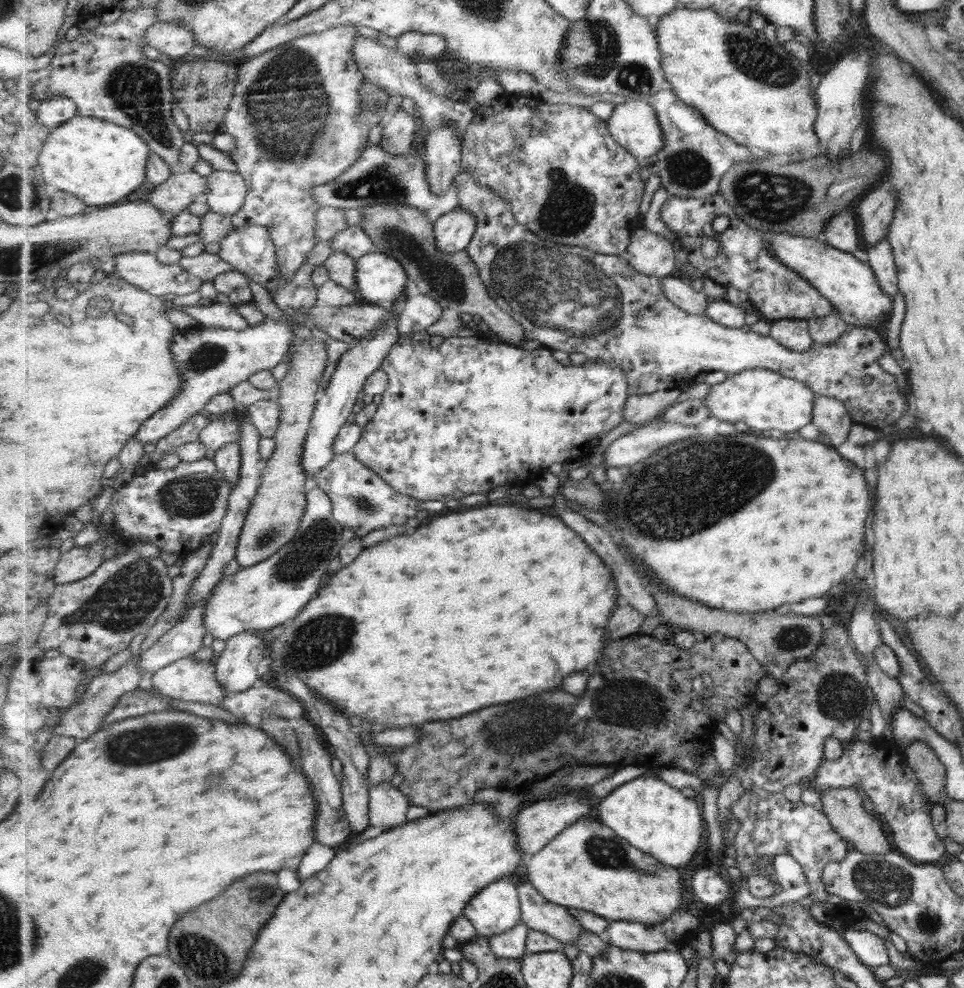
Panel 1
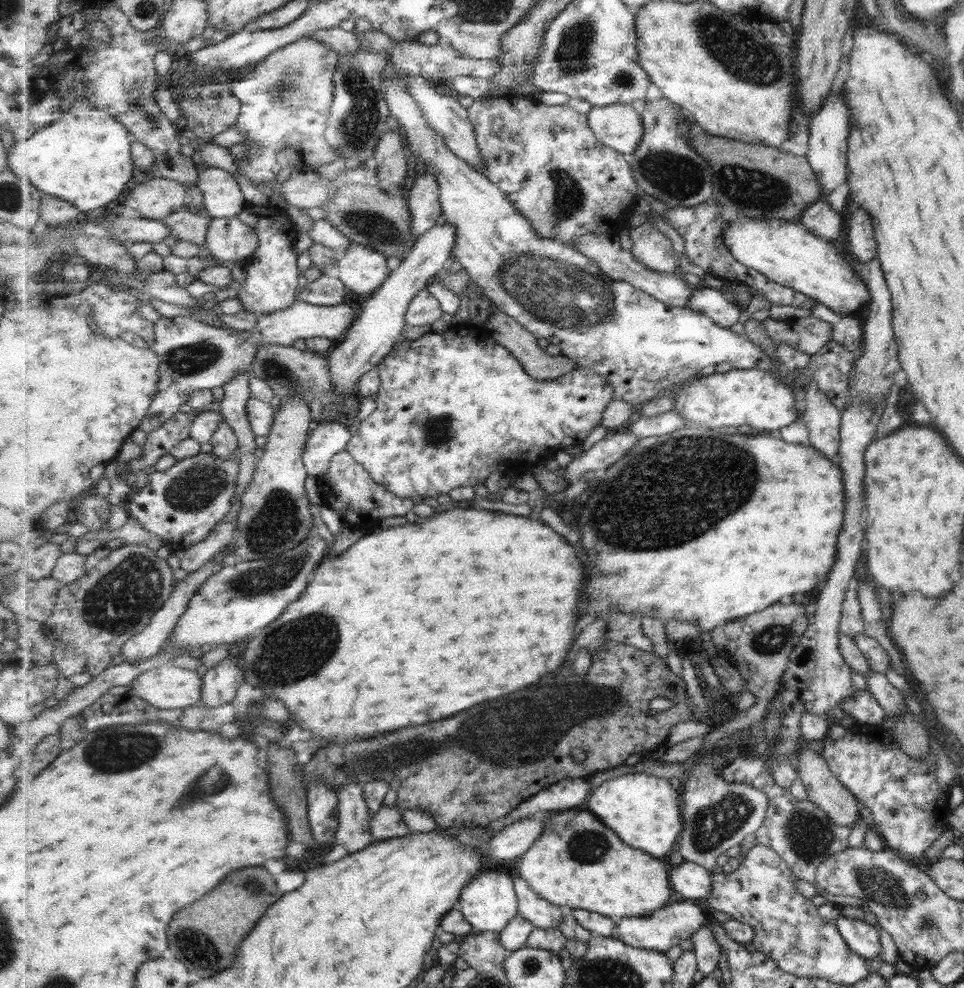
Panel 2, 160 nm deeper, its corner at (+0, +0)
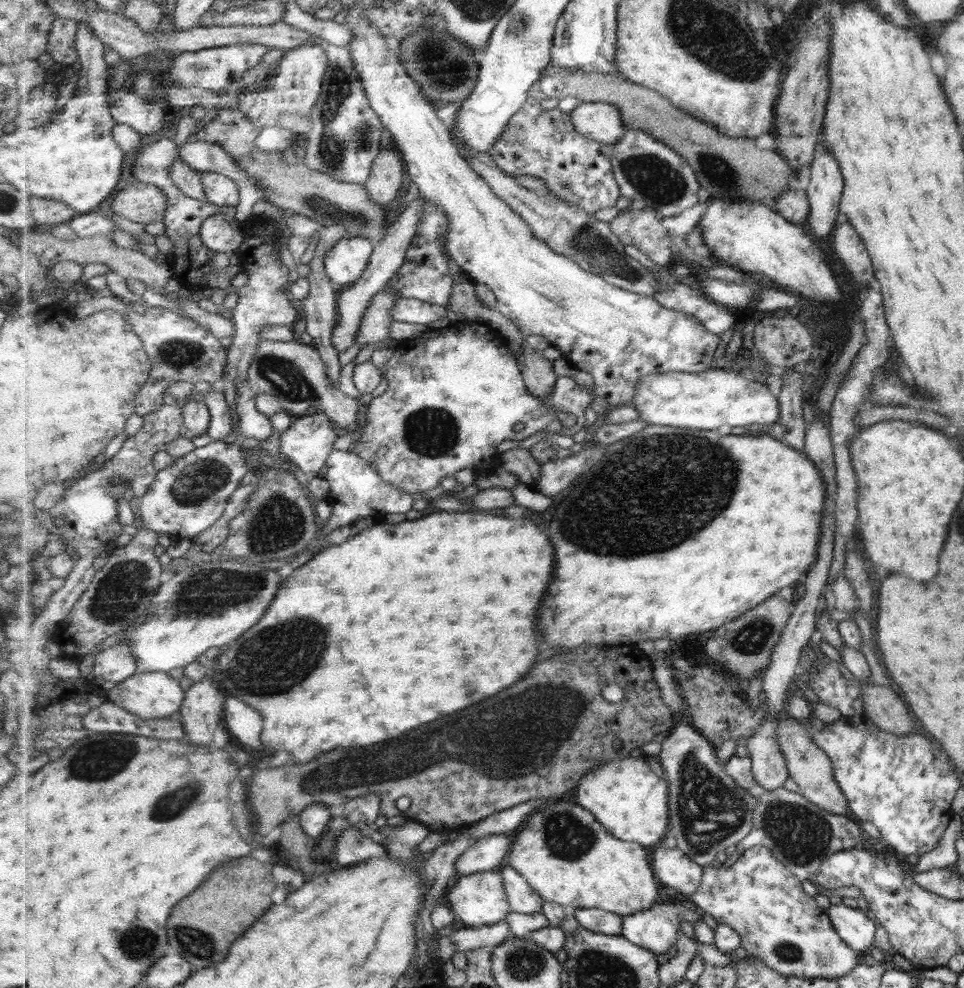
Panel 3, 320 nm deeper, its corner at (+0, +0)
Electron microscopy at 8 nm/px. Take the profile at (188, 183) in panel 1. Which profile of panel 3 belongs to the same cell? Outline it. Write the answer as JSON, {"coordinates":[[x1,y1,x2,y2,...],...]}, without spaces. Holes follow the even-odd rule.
{"coordinates":[[133,181,114,194,110,208,117,215,147,225,162,221,168,205,168,196,156,184]]}

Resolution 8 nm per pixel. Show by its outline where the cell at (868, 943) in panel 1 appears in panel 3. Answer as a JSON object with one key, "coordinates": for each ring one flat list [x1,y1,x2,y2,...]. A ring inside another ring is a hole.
{"coordinates":[[830,904,827,916,838,937,859,954,867,953,873,946,874,924,859,908]]}

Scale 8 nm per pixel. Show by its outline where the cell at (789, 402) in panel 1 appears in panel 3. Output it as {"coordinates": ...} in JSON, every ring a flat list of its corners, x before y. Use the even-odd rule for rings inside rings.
{"coordinates":[[715,365,705,372,671,371,650,374,638,384,631,403,639,412,640,419,653,425,695,428,695,430,717,430,721,426,761,426,766,428,780,419,780,402,761,380,749,378,722,365]]}

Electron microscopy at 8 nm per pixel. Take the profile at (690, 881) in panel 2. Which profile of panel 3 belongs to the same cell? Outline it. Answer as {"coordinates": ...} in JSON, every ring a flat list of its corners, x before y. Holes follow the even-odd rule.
{"coordinates":[[657,846,651,852,655,876,666,887,684,894,695,894,702,883,703,867,677,846]]}

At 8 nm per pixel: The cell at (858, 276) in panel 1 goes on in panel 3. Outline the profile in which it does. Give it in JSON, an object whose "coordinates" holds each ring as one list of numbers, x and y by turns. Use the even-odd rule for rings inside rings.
{"coordinates":[[809,166,797,178,797,196,795,180,791,179,791,188,778,196,775,210,761,203,711,197,705,214,697,222,703,228,704,240,711,255,720,263,749,275,765,276,780,289,795,290,811,300,841,300,839,286,831,276,824,253,817,246,819,242,813,242,811,235,803,229,803,225,808,224,811,210,807,192,810,180]]}

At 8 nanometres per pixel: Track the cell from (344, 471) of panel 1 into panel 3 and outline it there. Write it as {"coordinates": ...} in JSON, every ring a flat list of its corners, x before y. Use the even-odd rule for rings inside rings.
{"coordinates":[[333,449,326,464,327,475,325,479,329,483,327,501,332,507,330,521,321,529,320,536,328,536,336,528,349,526,361,520,369,521,374,515,408,514,415,506,415,499,411,493,402,488,391,486,381,480,375,468,365,458,355,454,351,449]]}

